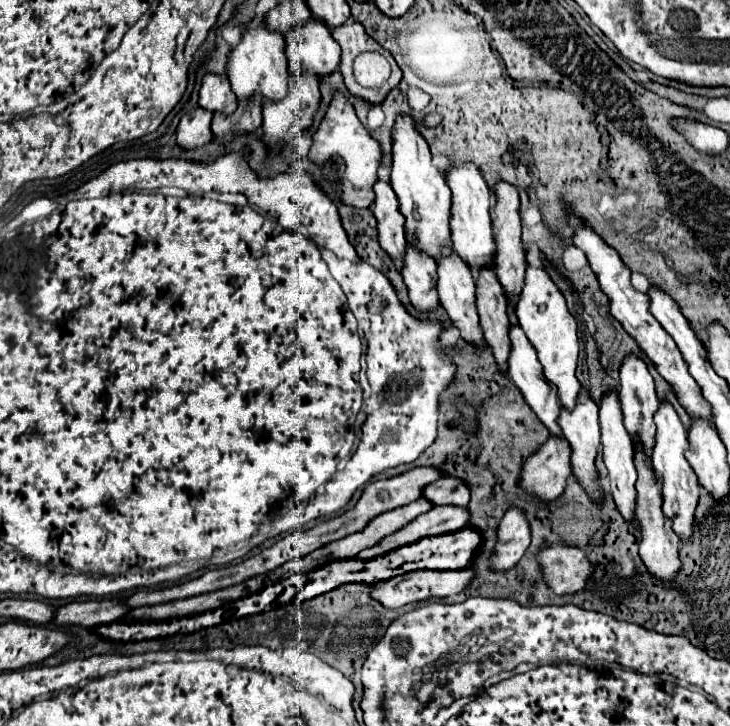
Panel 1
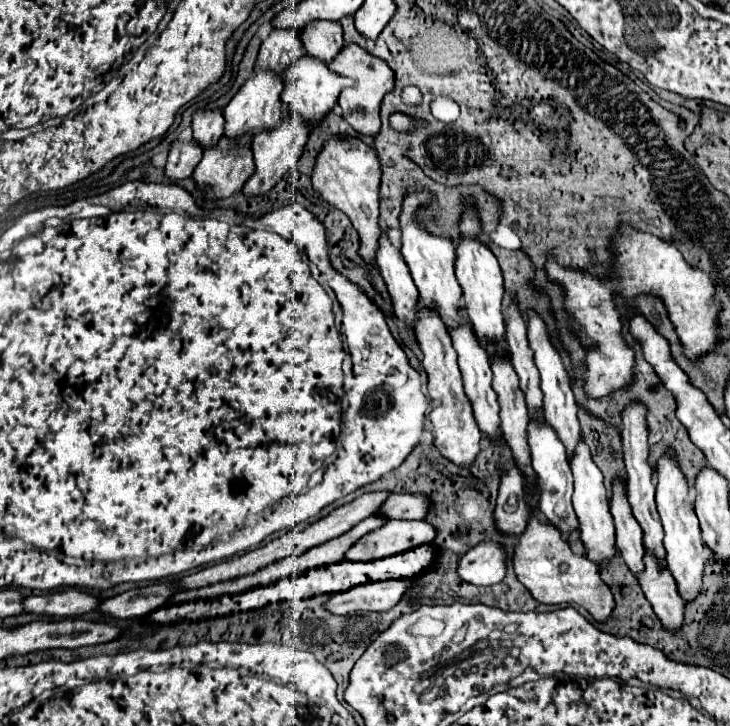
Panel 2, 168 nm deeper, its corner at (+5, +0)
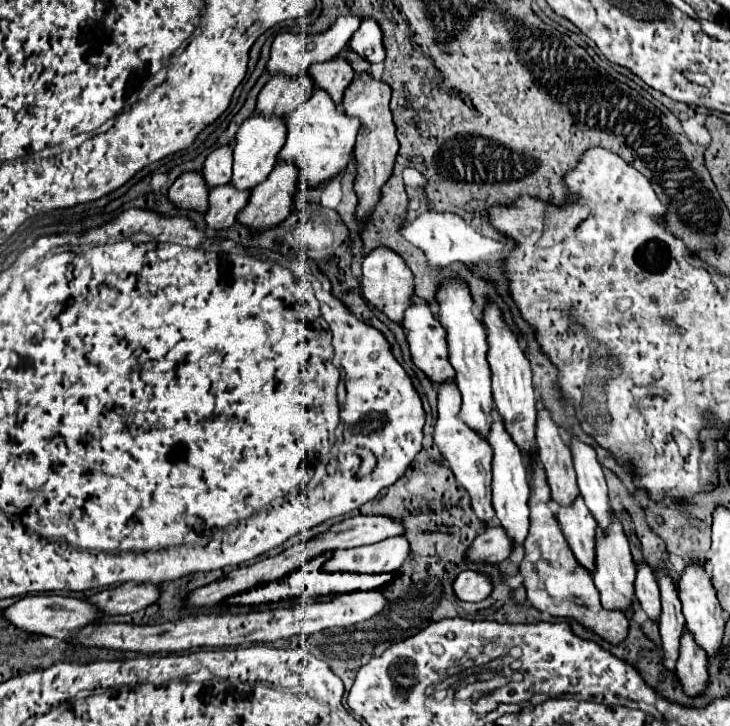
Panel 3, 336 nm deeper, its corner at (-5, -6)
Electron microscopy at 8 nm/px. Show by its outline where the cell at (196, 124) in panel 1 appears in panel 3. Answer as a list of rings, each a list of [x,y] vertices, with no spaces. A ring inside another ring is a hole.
[[[186,172],[168,190],[168,200],[176,210],[196,210],[206,214],[208,210],[208,190],[202,174]]]

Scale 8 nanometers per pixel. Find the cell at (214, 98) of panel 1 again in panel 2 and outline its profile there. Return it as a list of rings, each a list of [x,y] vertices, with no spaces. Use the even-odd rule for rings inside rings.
[[[210,108],[196,110],[192,116],[192,130],[194,138],[202,144],[202,148],[216,144],[224,134],[222,110],[210,110]]]

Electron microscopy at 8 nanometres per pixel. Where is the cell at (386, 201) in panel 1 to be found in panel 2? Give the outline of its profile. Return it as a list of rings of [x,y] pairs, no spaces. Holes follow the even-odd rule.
[[[380,228],[380,246],[376,252],[376,266],[380,268],[380,274],[388,286],[394,312],[398,318],[404,318],[406,322],[414,320],[414,306],[418,300],[418,290],[414,286],[414,280],[408,272],[408,266],[394,244],[390,244],[390,238],[386,236],[386,228]]]

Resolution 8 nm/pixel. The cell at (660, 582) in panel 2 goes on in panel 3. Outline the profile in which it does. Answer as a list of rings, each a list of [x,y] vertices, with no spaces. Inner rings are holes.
[[[684,632],[680,640],[680,658],[676,664],[676,676],[682,684],[682,690],[690,698],[704,694],[708,686],[708,658],[704,650],[696,646],[690,632]]]

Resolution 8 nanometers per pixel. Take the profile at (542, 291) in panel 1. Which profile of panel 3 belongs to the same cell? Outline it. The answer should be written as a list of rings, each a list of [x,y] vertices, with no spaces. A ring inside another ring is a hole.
[[[572,438],[570,444],[572,444],[574,468],[578,474],[580,496],[584,498],[598,526],[606,532],[608,526],[612,524],[612,506],[608,500],[608,488],[606,488],[602,466],[596,460],[594,448],[590,448],[584,442],[578,442],[576,438]]]

